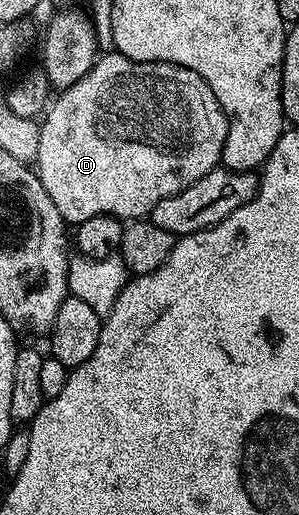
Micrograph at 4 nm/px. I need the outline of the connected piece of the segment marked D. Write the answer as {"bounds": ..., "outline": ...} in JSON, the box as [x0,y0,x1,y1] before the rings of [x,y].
{"bounds":[36,51,230,223],"outline":[[[117,51],[103,52],[94,62],[94,66],[72,87],[61,90],[49,102],[44,116],[40,121],[40,147],[36,172],[40,183],[44,183],[44,191],[52,195],[52,203],[60,210],[60,215],[68,223],[77,223],[84,219],[92,219],[92,215],[112,215],[123,219],[145,218],[160,203],[160,199],[168,199],[168,195],[176,195],[192,183],[204,179],[212,170],[219,168],[224,143],[228,135],[230,121],[220,107],[216,95],[212,95],[212,87],[204,83],[204,79],[196,71],[179,65],[169,65],[163,61],[133,61]]]}

